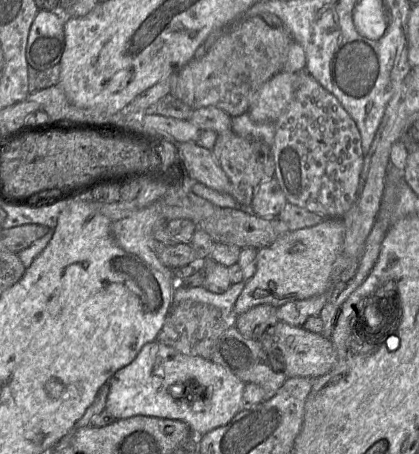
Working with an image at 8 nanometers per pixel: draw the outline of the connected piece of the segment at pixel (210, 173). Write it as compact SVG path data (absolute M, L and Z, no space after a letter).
M196 142L175 143L183 161L187 182L198 182L221 193L231 194L231 184L212 150Z

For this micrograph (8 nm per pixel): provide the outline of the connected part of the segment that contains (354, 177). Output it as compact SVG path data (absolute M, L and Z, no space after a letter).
M301 70L297 75L297 88L295 90L294 97L289 104L287 110L275 121L275 134L274 141L271 146L271 152L274 160L274 177L276 178L282 192L284 193L288 203L294 204L298 207L304 208L308 211L320 214L324 218L341 218L352 206L356 199L360 173L364 162L364 153L361 146L361 137L359 130L347 113L347 111L340 104L338 99L324 89L308 72L307 70Z

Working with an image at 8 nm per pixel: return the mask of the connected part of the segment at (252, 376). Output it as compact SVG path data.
M234 325L229 326L217 339L210 360L225 367L243 383L258 385L263 390L263 401L272 397L287 379L282 371L272 368L260 342L245 338Z

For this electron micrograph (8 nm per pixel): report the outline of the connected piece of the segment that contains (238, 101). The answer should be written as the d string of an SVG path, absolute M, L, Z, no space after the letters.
M252 16L221 35L200 59L191 59L174 77L170 94L192 109L214 106L230 117L239 116L253 101L254 94L262 85L283 70L293 38L284 27L269 26L260 16Z

